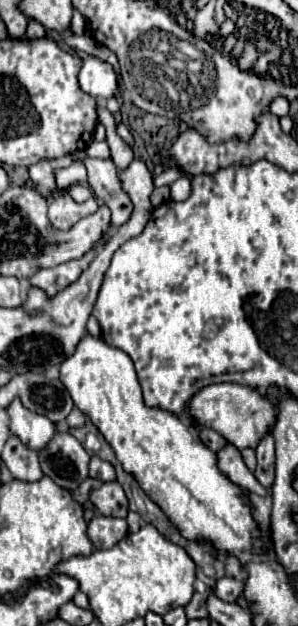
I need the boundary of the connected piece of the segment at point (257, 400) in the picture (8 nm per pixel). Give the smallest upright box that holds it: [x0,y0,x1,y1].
[188,383,278,451]

